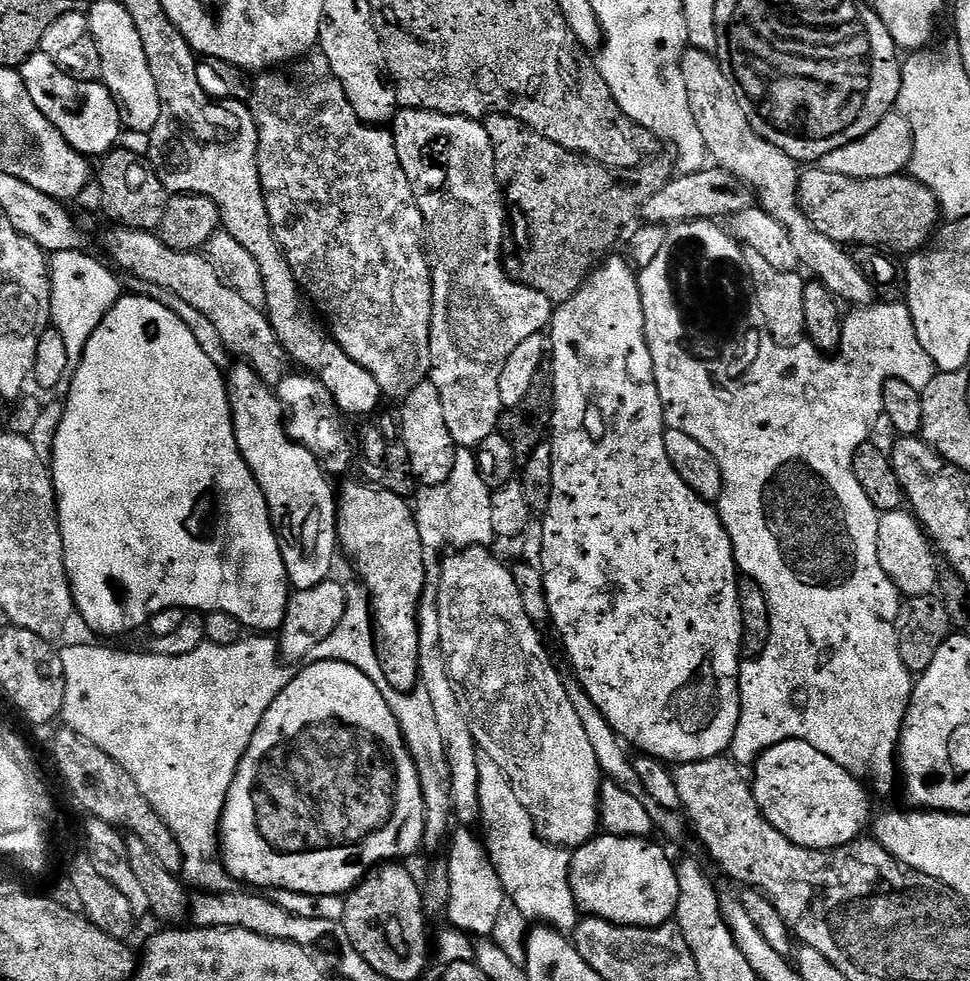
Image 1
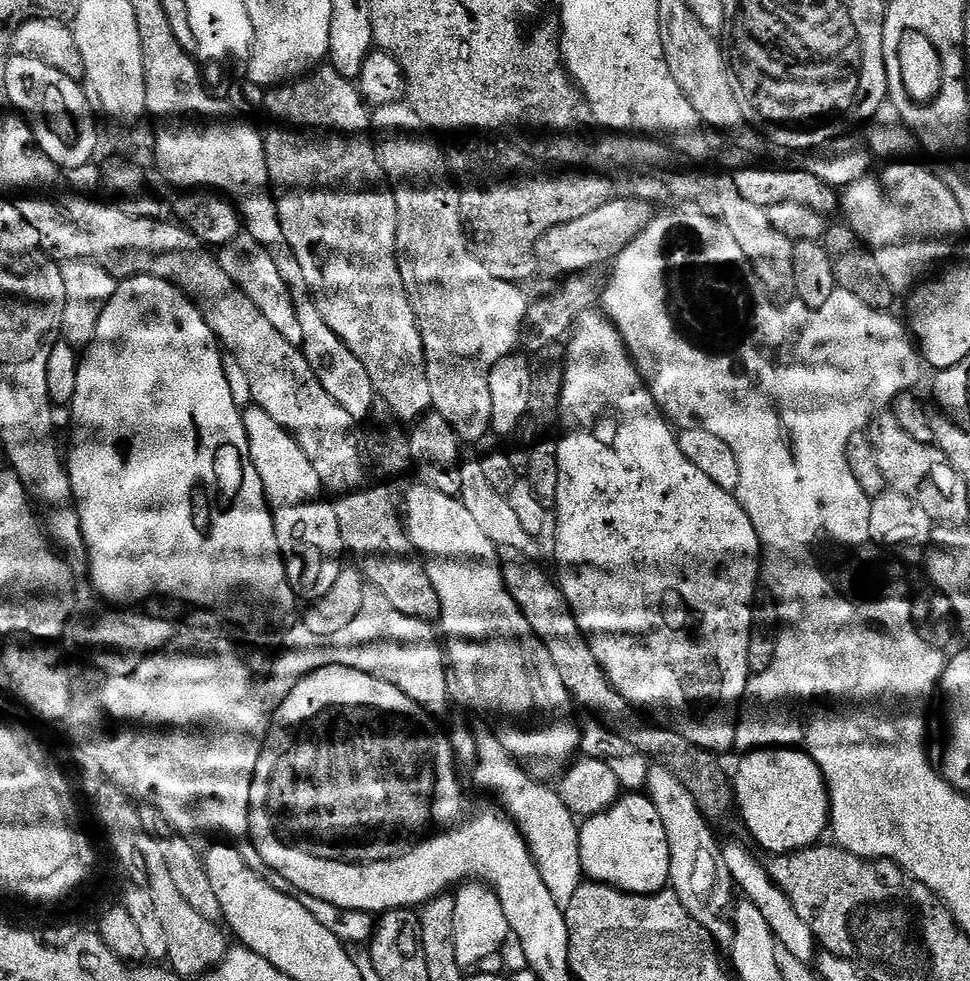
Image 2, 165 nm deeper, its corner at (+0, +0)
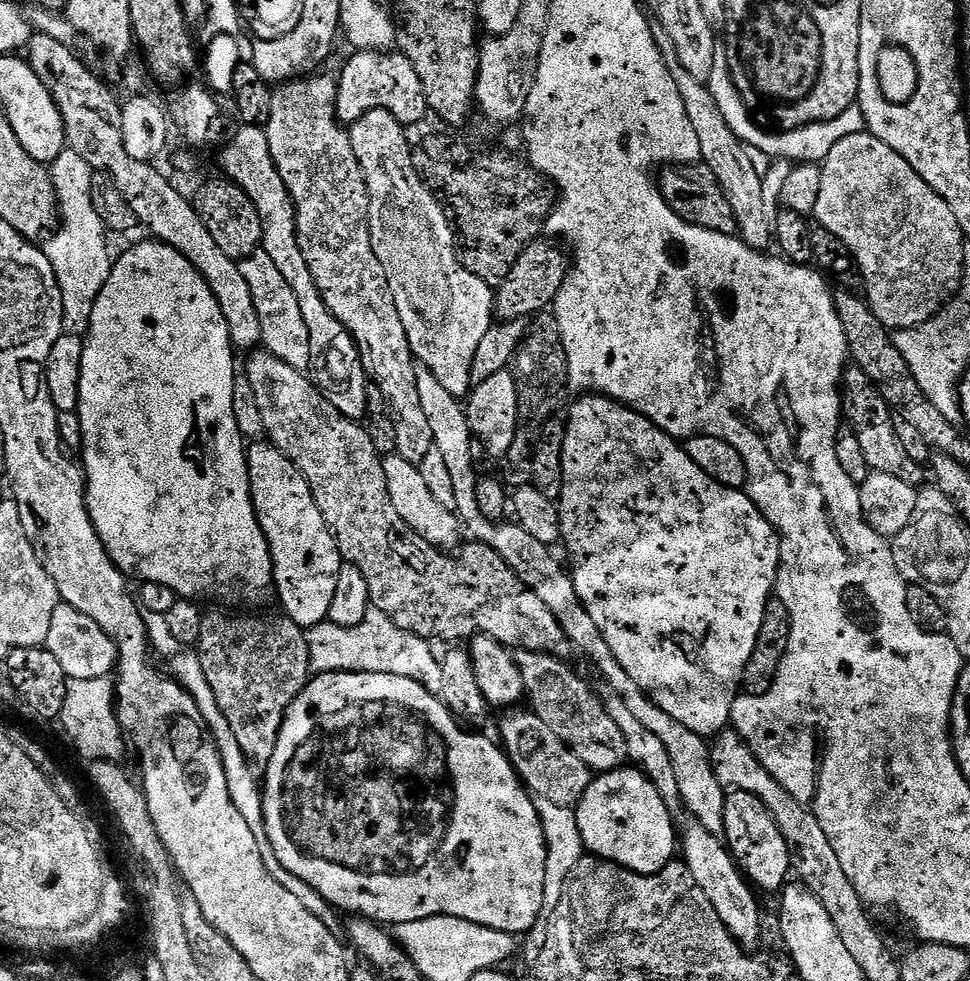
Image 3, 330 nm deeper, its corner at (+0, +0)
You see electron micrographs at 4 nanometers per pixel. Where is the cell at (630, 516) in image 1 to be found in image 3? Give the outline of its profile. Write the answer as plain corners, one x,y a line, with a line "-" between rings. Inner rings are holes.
584,394
577,400
580,401
573,406
572,413
566,416
562,450
562,494
558,503
560,538
563,547
568,547
568,556
572,559
570,571
578,590
578,598
582,598
582,606
586,606
590,618
594,618
598,630
602,630
602,638
606,638
606,643
614,658
618,658
622,670
626,670
626,674
630,674
630,678
642,686
644,695
649,696
659,708
666,710
674,722
682,722
686,730
694,730
694,734
705,738
715,737
729,727
732,703
742,688
744,667
746,662
750,662
750,654
754,654
758,630
762,630
762,614
773,595
776,572
780,569
780,538
747,491
727,488
714,482
714,478
710,478
702,466
693,462
687,447
682,446
679,439
667,436
641,412
599,394

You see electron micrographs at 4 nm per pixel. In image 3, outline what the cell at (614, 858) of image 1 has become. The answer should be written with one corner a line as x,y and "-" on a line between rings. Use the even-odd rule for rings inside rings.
635,766
599,773
590,782
586,794
582,794
582,798
574,806
574,811
578,822
578,834
582,834
582,842
591,855
620,864
623,868
643,876
662,870
677,855
678,828
676,832
675,826
672,825
674,813
668,809
666,802
662,802
658,790
648,781
648,777

